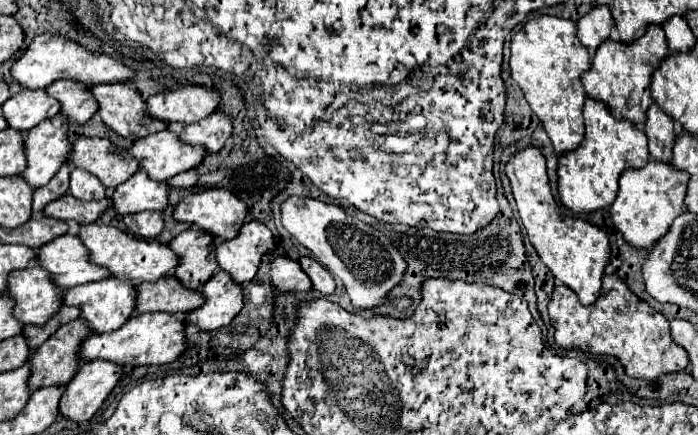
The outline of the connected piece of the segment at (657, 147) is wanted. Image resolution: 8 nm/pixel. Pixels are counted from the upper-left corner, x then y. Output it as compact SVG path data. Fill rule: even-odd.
M651 104L651 108L647 110L645 134L649 138L649 152L653 160L659 160L659 162L671 160L671 148L675 142L673 124L675 122L671 116L667 116L657 104Z

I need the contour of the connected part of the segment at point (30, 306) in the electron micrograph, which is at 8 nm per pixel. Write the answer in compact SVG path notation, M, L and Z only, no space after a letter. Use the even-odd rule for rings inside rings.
M29 266L23 270L13 270L7 278L9 296L15 300L13 316L23 324L45 324L47 316L53 316L61 308L61 292L51 282L51 276L41 266Z

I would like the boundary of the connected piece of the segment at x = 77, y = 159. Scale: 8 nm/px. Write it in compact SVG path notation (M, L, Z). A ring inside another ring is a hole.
M79 138L69 152L71 166L83 168L97 176L109 190L131 178L139 164L123 152L115 150L115 144L107 138Z

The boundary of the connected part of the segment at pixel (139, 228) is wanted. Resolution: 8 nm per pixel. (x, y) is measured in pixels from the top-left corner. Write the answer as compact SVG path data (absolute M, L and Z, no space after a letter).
M145 210L145 212L137 212L137 214L127 214L123 218L125 226L129 228L131 234L139 236L139 238L147 238L153 240L159 236L159 232L163 230L163 218L161 212L153 212L153 210Z

